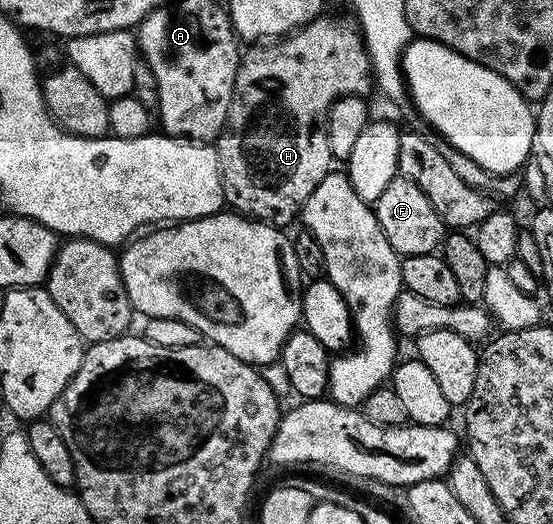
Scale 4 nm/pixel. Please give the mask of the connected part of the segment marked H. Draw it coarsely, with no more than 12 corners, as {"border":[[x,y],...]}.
{"border":[[353,21],[241,55],[216,139],[231,211],[289,227],[372,90]]}

